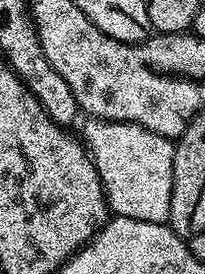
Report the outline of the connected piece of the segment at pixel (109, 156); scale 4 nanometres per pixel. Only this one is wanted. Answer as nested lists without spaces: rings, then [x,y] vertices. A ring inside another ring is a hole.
[[[87,120],[81,138],[110,203],[110,213],[121,218],[166,223],[175,142],[132,122],[102,120]]]

